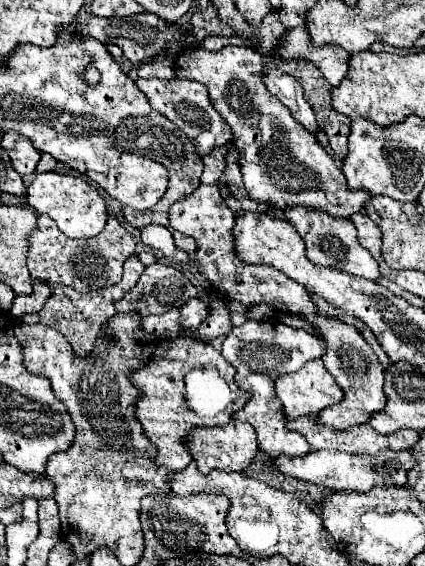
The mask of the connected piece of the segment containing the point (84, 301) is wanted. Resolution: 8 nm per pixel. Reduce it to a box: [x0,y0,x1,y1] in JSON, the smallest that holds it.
[21,255,145,359]

